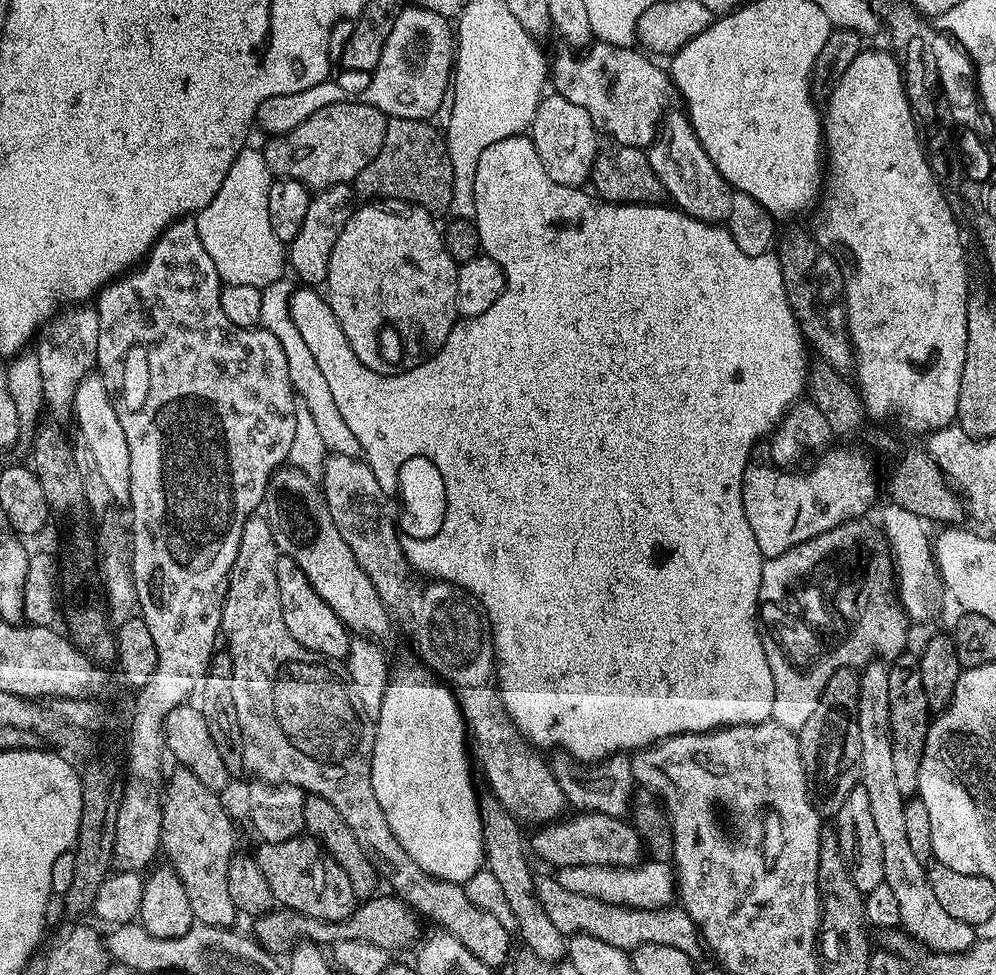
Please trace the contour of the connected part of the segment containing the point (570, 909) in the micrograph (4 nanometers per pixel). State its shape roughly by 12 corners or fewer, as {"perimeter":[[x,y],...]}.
{"perimeter":[[534,875],[554,926],[610,946],[674,946],[693,958],[700,929],[683,906],[627,908]]}

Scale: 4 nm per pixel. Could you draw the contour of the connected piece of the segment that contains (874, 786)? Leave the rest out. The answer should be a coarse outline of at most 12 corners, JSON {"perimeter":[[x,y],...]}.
{"perimeter":[[888,664],[859,673],[860,783],[899,927],[932,954],[978,939],[930,890],[906,838],[890,747]]}

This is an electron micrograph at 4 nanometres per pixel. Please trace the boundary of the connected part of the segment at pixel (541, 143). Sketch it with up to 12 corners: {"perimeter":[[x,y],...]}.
{"perimeter":[[545,95],[530,135],[554,182],[589,183],[598,155],[590,114]]}

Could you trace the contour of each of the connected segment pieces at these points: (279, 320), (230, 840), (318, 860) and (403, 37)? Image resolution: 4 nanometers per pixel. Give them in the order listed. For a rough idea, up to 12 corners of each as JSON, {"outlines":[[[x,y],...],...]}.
{"outlines":[[[294,284],[262,290],[261,325],[286,350],[290,382],[306,400],[327,451],[359,457],[288,305]],[[177,767],[162,838],[195,923],[232,928],[236,828],[221,793]],[[301,834],[254,852],[277,905],[342,921],[346,870]],[[400,9],[363,103],[428,120],[449,95],[449,17]]]}

